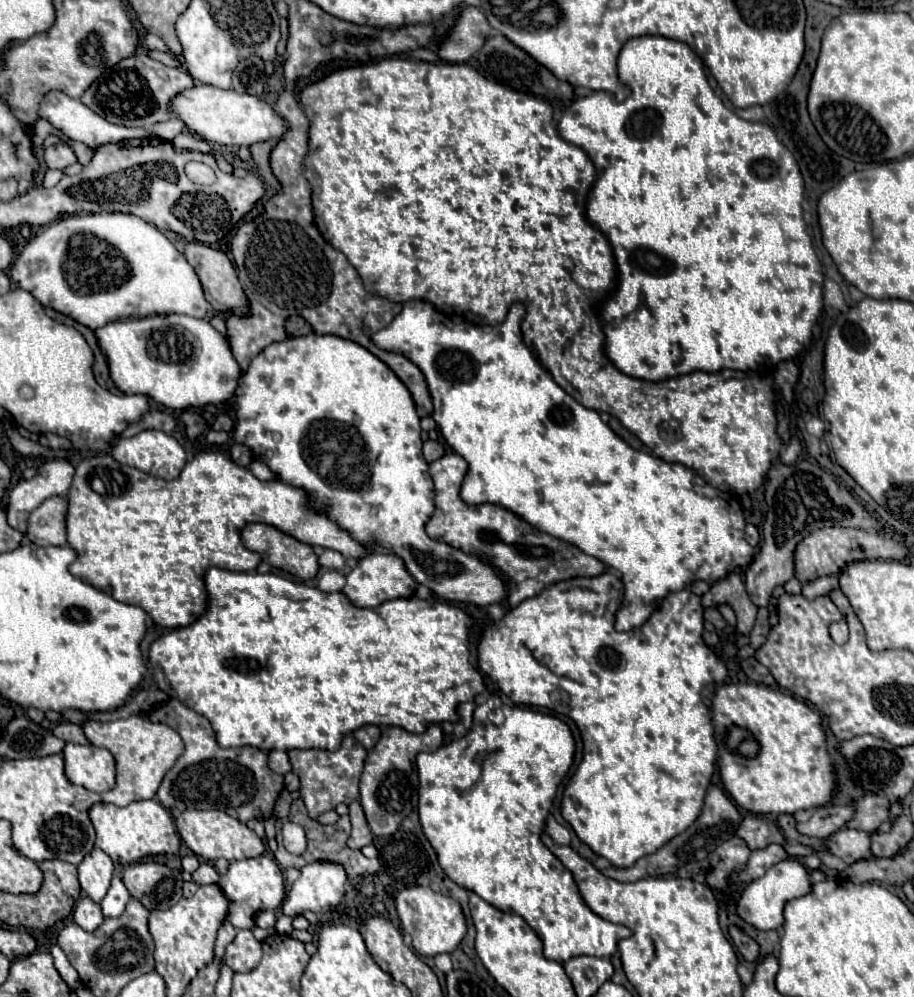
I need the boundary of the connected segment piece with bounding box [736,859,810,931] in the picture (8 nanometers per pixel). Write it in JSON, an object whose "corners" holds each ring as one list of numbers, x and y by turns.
{"corners":[[786,859,780,861,776,865,772,865,760,879,752,881,750,885,746,885,746,889,742,891,738,905,736,905,736,913,750,925,754,925,760,931,770,931,770,929,778,929,784,923,784,905,790,899,802,897,810,891,810,879,808,879,808,871,806,867,796,861,796,859]]}

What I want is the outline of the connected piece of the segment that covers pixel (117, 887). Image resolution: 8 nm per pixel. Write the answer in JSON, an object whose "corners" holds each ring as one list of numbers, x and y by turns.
{"corners":[[114,877,112,879,112,885,110,885,108,893,106,893,106,897,100,903,102,915,104,917,120,917,124,913,124,909,126,909,128,899,130,899,130,895,128,895,122,879,120,877]]}

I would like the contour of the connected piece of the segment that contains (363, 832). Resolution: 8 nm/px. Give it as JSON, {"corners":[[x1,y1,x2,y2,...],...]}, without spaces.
{"corners":[[358,801,350,803,350,821,352,821,352,833,348,837,348,847,350,849,362,849,364,845,372,843,372,835,362,811,362,805]]}

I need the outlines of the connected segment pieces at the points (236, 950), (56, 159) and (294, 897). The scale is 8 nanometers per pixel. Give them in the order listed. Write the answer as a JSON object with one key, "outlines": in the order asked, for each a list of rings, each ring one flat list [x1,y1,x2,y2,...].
{"outlines":[[[238,931,236,933,236,939,226,947,226,963,232,971,240,971,240,973,246,973,246,971,252,971,262,959,262,945,260,941,254,939,252,931]],[[58,143,58,145,50,145,46,147,44,151,44,161,50,169,64,169,72,163,76,163,76,157,74,157,74,151,70,149,70,145,64,145,64,143]],[[330,861,308,863,300,869,300,877,288,891,282,911,290,917,300,915,302,911,328,913,342,901,344,887,346,871,342,865]]]}

